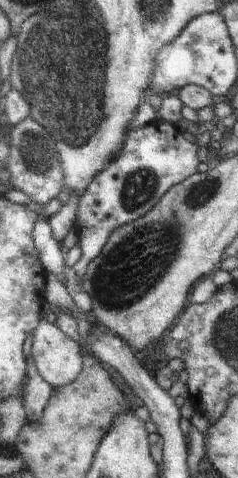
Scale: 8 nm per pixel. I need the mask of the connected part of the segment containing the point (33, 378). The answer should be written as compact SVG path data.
M32 356L26 359L27 380L23 389L25 424L35 424L43 416L44 407L51 394L51 386L40 376Z

